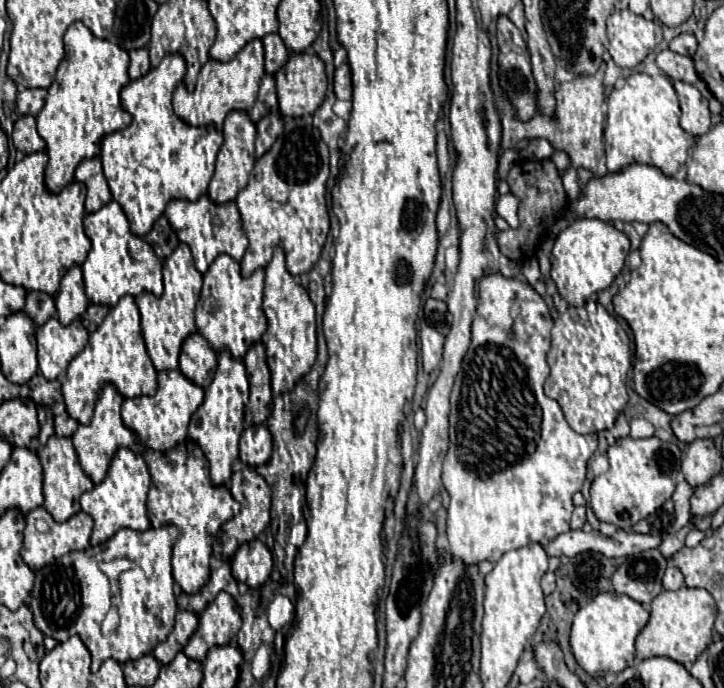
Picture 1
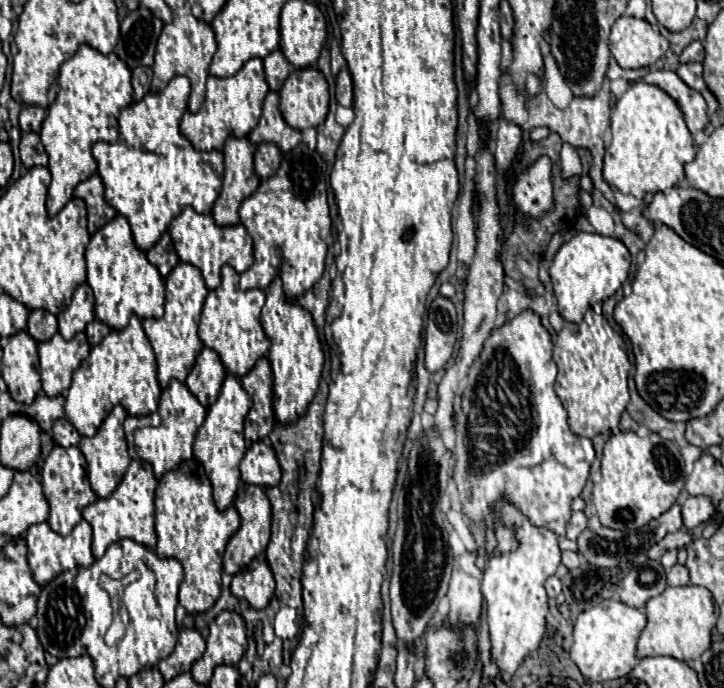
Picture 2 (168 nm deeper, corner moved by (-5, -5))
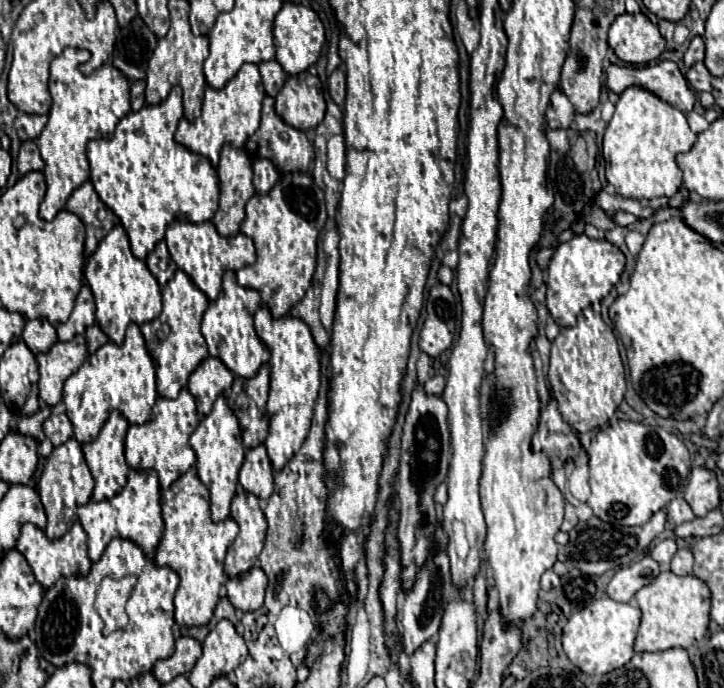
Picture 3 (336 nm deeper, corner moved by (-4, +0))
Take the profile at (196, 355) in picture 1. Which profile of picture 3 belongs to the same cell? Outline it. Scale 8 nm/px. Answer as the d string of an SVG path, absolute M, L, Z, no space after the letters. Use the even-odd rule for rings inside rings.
M217 357L203 359L189 377L189 391L197 401L197 411L207 415L217 399L217 395L231 389L233 373Z

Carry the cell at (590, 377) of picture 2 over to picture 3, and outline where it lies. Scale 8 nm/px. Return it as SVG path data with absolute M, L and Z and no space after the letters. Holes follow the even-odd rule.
M588 307L582 313L577 325L561 327L555 337L547 373L563 421L577 433L605 427L625 397L625 369L613 329L605 325L601 315L592 308Z

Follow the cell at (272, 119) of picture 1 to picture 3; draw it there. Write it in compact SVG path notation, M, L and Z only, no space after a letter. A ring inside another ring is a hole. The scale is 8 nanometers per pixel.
M255 159L253 161L253 185L257 189L257 193L267 193L277 181L279 181L281 173L277 171L277 167L273 165L271 159Z

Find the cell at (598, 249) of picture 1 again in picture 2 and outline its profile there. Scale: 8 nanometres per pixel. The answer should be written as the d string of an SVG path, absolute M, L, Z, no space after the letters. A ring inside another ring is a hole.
M578 232L572 240L562 244L550 266L550 278L554 286L554 296L558 300L560 316L568 322L582 322L584 312L594 302L604 302L622 286L622 282L628 278L628 268L630 252L620 240L600 234Z

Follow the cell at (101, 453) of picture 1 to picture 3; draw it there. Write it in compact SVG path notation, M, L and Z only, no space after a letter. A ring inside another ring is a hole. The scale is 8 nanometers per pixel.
M113 411L111 417L107 419L107 423L103 425L103 429L99 431L99 437L91 443L83 445L83 453L89 465L89 471L95 479L95 489L93 489L93 501L103 501L103 499L111 499L115 493L119 493L123 489L123 485L127 483L127 473L129 473L129 465L125 461L125 433L127 433L129 423L123 419L123 415L119 411Z

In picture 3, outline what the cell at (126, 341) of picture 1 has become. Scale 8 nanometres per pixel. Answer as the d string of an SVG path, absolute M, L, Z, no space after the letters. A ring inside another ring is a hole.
M131 323L127 327L127 335L121 345L109 341L107 345L99 347L93 355L89 355L87 361L79 367L79 371L65 381L65 393L63 393L63 401L67 405L67 417L75 427L75 439L81 443L95 441L113 409L119 409L129 423L137 425L147 423L151 419L155 399L157 399L155 363L147 353L137 323Z

